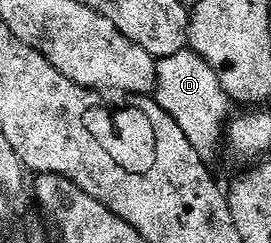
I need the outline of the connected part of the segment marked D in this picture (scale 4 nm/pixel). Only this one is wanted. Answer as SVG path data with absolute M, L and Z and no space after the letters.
M189 50L161 57L157 66L156 99L159 106L178 123L184 134L188 134L188 142L196 146L196 154L200 154L204 161L213 161L218 147L223 147L224 129L232 116L232 99L224 90L218 73L204 58L200 58L200 54Z

